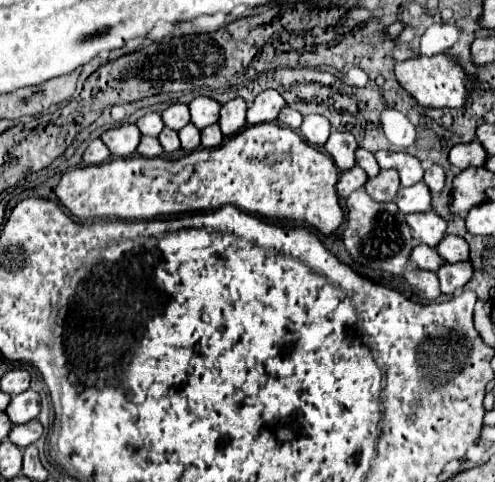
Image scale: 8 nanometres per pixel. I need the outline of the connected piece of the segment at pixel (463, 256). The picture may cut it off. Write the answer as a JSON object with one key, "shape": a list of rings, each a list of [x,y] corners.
{"shape":[[[446,235],[438,243],[438,253],[448,263],[458,263],[458,261],[468,261],[470,259],[470,247],[468,247],[468,243],[462,237],[458,237],[458,235]]]}

